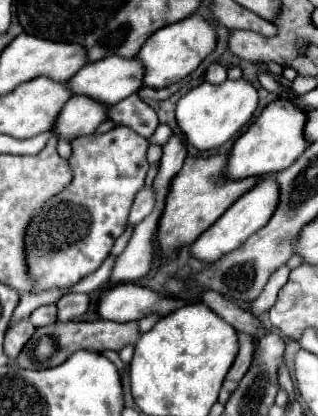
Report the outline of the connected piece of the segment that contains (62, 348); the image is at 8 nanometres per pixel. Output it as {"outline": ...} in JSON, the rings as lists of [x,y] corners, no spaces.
{"outline":[[[56,321],[54,325],[46,325],[34,331],[32,339],[26,343],[26,347],[22,349],[22,353],[18,355],[16,363],[22,369],[48,369],[48,367],[56,367],[62,365],[76,349],[88,349],[88,351],[106,351],[106,349],[114,349],[120,351],[124,345],[128,343],[136,343],[140,339],[140,331],[138,331],[138,323],[112,323],[112,321],[66,321],[60,323]]]}

